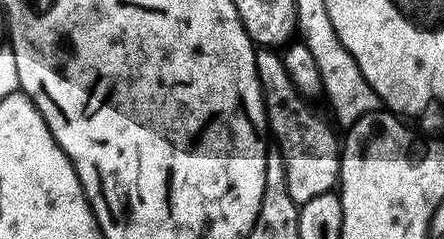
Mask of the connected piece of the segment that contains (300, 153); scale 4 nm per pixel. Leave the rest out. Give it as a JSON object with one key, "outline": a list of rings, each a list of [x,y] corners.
{"outline":[[[268,47],[257,48],[256,70],[264,96],[264,114],[268,117],[268,133],[282,155],[286,191],[290,191],[290,199],[294,199],[299,207],[310,203],[310,199],[318,195],[333,192],[340,179],[342,148],[338,137],[332,134],[333,126],[328,126],[322,118],[312,114],[309,102],[301,97],[294,83],[290,83],[290,75],[286,75],[284,59],[279,52]]]}

